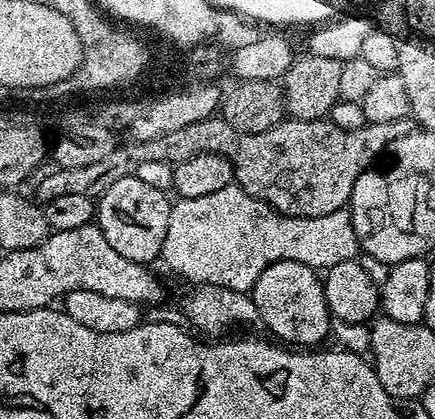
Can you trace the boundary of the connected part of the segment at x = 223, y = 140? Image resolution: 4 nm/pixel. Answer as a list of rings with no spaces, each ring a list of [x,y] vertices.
[[[214,116],[207,120],[195,120],[176,132],[155,136],[155,140],[126,141],[126,146],[114,145],[101,160],[86,164],[83,168],[53,168],[37,182],[38,203],[44,204],[58,196],[87,196],[100,198],[115,180],[128,178],[139,164],[146,160],[163,160],[178,163],[191,156],[218,154],[227,159],[233,169],[233,180],[253,198],[266,202],[286,218],[327,216],[327,212],[346,209],[355,188],[355,180],[368,166],[374,165],[385,150],[399,136],[407,136],[415,129],[412,117],[386,122],[366,122],[363,128],[346,132],[335,128],[325,118],[315,120],[282,120],[267,132],[240,134],[227,124],[227,120]]]

